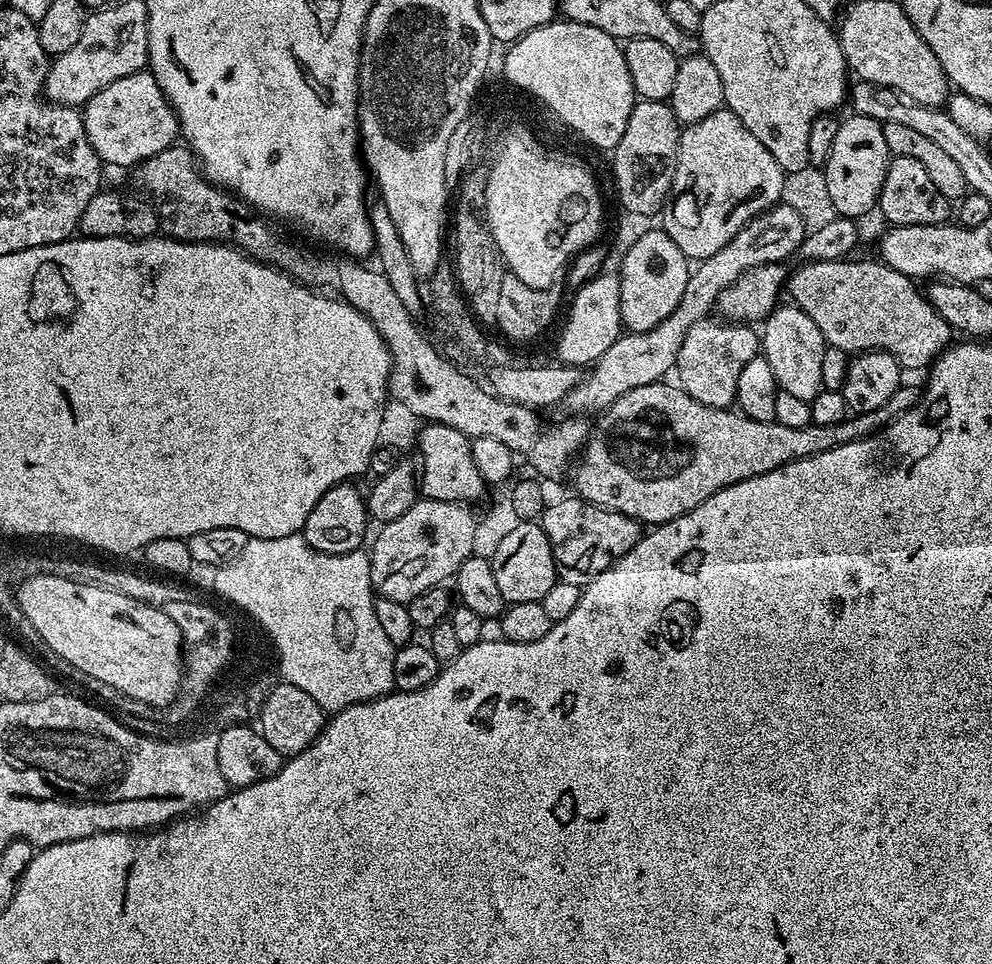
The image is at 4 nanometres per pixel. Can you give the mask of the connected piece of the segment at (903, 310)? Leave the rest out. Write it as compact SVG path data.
M876 258L854 259L801 263L801 268L787 277L791 303L810 314L827 347L849 354L885 352L900 363L901 369L927 369L953 343L953 328L930 306L927 295L912 285L913 277L898 274Z

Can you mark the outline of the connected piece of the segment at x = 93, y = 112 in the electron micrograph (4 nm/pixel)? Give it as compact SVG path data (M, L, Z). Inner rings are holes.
M147 70L130 74L130 78L118 78L118 82L110 82L106 90L98 90L98 94L83 105L82 115L86 138L90 138L90 146L94 146L105 165L117 164L125 170L131 169L146 158L173 147L178 140L175 112Z

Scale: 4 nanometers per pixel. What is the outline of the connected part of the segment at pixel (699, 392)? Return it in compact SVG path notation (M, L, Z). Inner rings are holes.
M705 318L690 326L690 334L682 342L682 350L678 350L675 379L690 398L702 402L706 406L731 409L736 402L738 390L738 374L761 351L762 340L755 327L744 322L725 322L723 319Z

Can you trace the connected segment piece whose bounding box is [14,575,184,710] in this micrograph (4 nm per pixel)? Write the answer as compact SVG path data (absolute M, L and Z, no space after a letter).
M54 575L34 576L22 581L14 592L14 600L17 605L20 603L21 614L44 639L45 646L54 655L61 656L70 667L77 668L82 675L93 676L109 684L114 691L157 710L167 708L176 699L180 678L184 674L184 653L178 626L174 626L163 607L144 604L114 590L79 585Z

